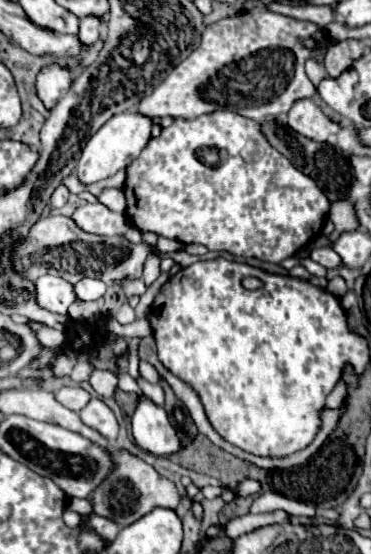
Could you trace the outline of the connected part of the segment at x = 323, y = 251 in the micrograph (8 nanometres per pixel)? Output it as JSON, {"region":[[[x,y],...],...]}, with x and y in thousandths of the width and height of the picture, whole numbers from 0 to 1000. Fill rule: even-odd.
{"region":[[[865,446],[865,449],[844,449],[838,453],[838,468],[881,486],[903,486],[919,478],[919,464],[892,449],[892,446]]]}

